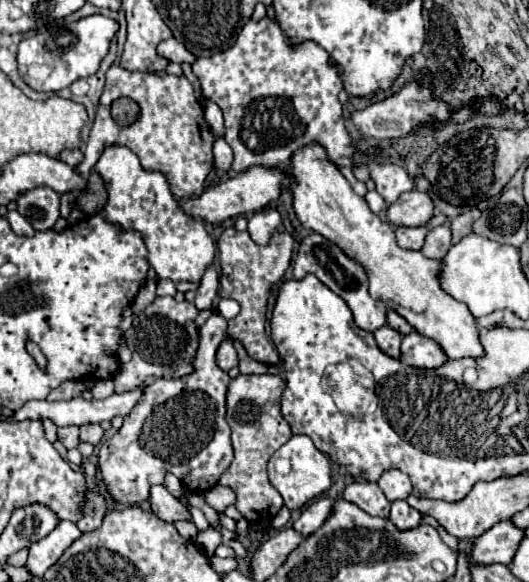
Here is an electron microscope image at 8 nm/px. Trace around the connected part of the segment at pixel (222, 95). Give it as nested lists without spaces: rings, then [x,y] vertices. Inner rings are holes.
[[[263,17],[263,19],[259,19],[259,21],[247,21],[247,23],[243,25],[243,29],[239,31],[237,41],[235,41],[233,47],[229,47],[229,49],[225,49],[225,51],[221,51],[221,53],[215,53],[215,55],[211,55],[211,57],[201,57],[201,59],[197,59],[197,61],[193,63],[193,73],[197,75],[197,79],[199,79],[199,83],[201,83],[203,95],[205,95],[209,101],[215,101],[215,103],[221,107],[221,111],[223,111],[223,117],[225,117],[225,141],[229,143],[229,147],[231,147],[233,153],[235,153],[235,159],[233,159],[233,165],[231,165],[231,169],[233,169],[235,173],[241,173],[241,171],[245,171],[245,169],[251,167],[251,165],[287,167],[287,163],[291,161],[293,153],[295,153],[297,149],[301,149],[303,145],[311,145],[311,143],[321,145],[321,147],[325,149],[325,153],[327,153],[327,159],[329,159],[333,165],[337,165],[337,167],[349,167],[349,169],[355,167],[353,155],[357,153],[357,149],[355,149],[355,143],[353,143],[351,135],[349,135],[347,129],[345,129],[345,119],[343,119],[343,115],[341,115],[341,103],[339,103],[339,99],[337,99],[337,93],[343,89],[341,79],[339,79],[339,69],[333,67],[333,65],[329,65],[329,55],[327,55],[319,45],[315,45],[315,43],[301,43],[299,47],[291,49],[291,47],[287,47],[287,39],[285,39],[285,35],[281,33],[279,25],[277,25],[275,21],[271,21],[269,17]]]

